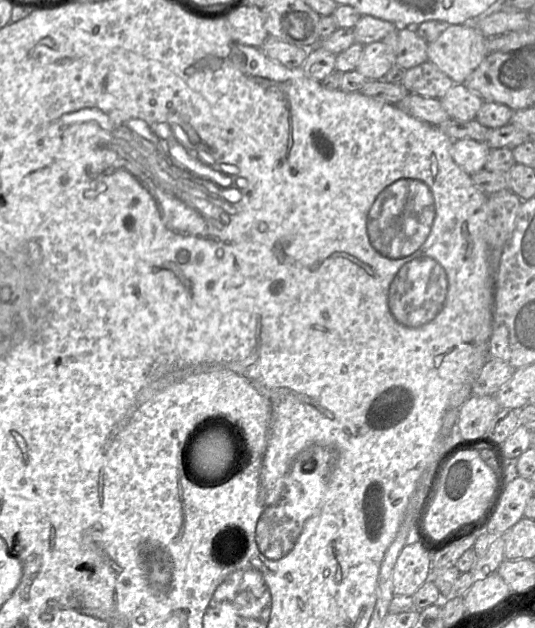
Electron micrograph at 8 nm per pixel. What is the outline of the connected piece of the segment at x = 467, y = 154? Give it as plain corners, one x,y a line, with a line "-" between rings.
459,139
453,141
451,155
460,168
472,175
484,168
490,150
485,142

